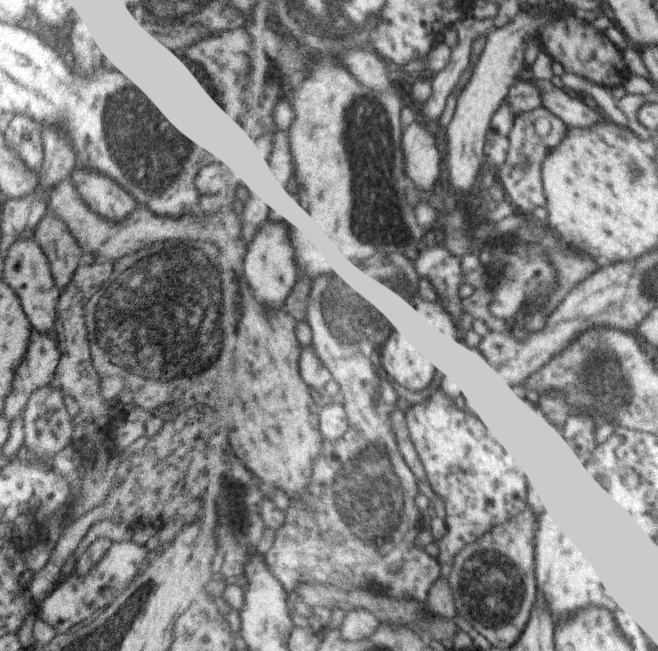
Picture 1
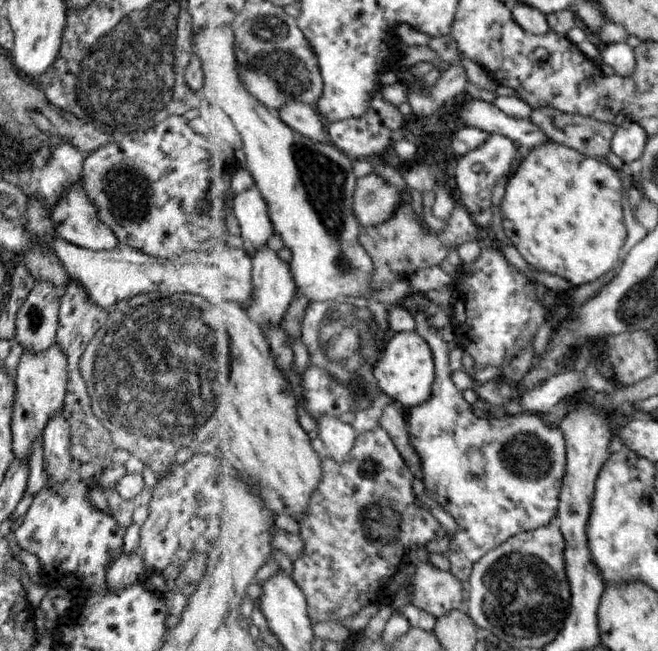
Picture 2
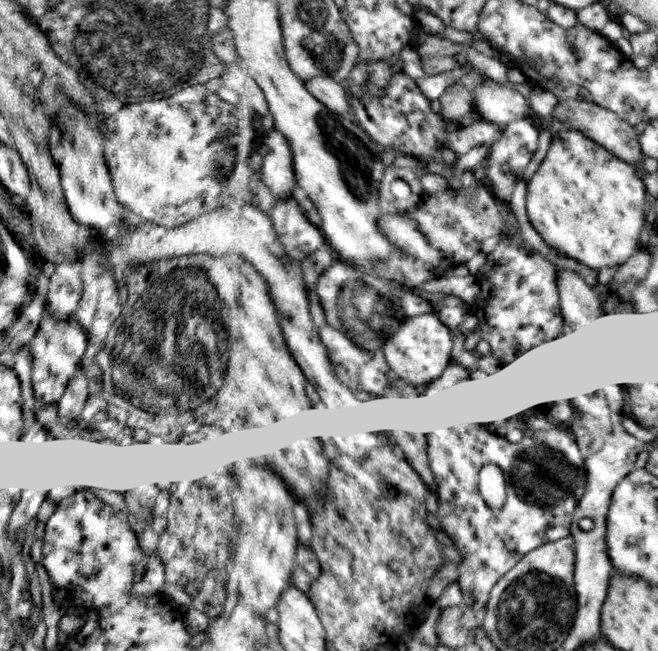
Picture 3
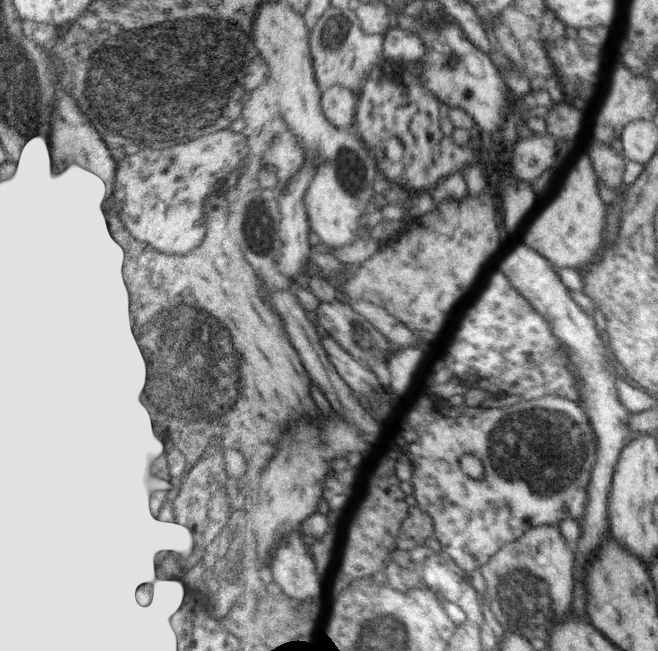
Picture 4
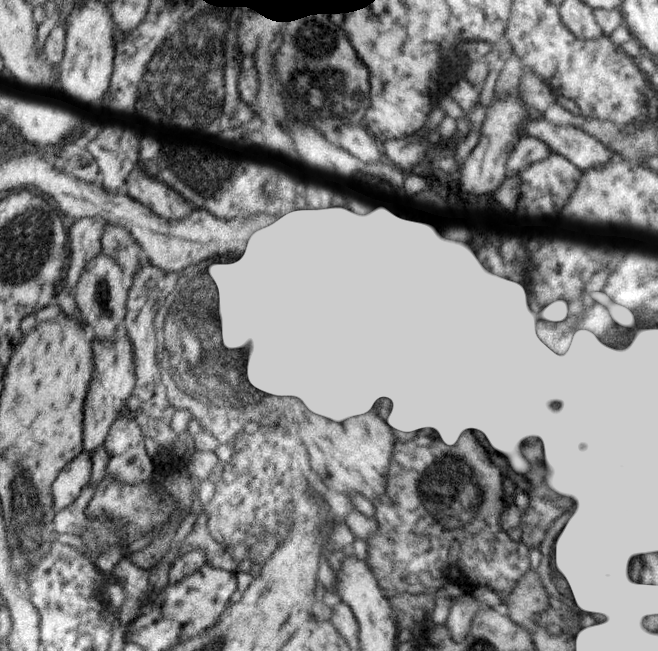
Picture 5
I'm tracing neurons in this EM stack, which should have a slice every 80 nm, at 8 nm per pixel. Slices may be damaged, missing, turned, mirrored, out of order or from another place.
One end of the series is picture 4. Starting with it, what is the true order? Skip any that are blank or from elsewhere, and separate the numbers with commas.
4, 3, 2, 5, 1

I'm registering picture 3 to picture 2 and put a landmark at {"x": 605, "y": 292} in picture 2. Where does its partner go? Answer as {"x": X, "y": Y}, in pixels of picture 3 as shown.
{"x": 626, "y": 282}

